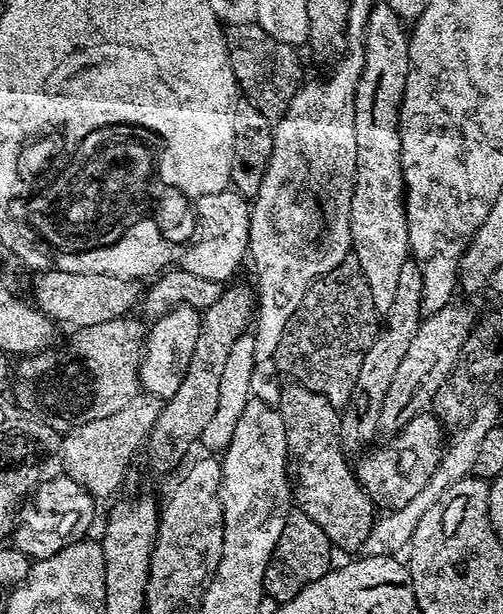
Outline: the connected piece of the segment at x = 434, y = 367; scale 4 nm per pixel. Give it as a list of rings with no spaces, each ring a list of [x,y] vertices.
[[[450,303],[443,310],[430,313],[420,320],[417,335],[413,335],[413,343],[409,343],[405,359],[401,359],[401,364],[397,366],[393,383],[389,383],[385,403],[381,403],[380,434],[397,434],[407,426],[409,419],[417,419],[417,415],[432,408],[437,390],[440,389],[441,383],[445,383],[445,379],[449,379],[453,367],[459,362],[463,345],[476,324],[477,314],[457,303]]]

